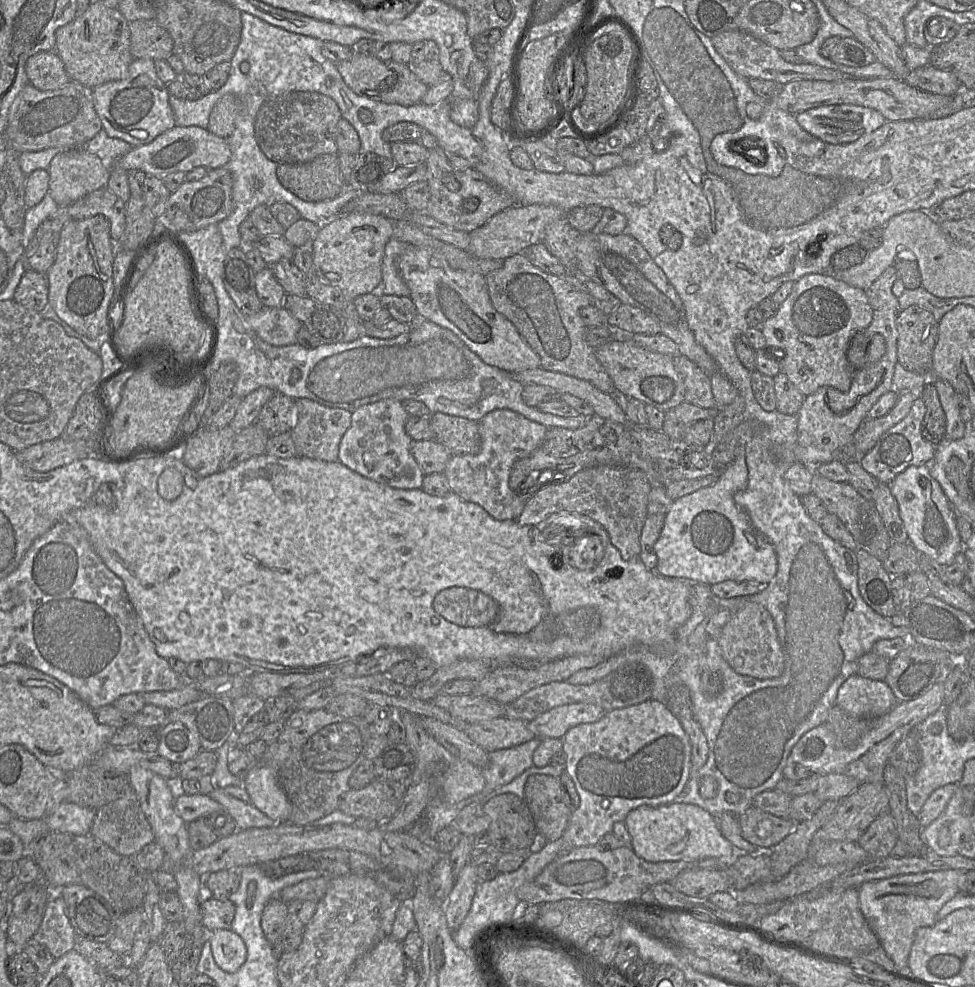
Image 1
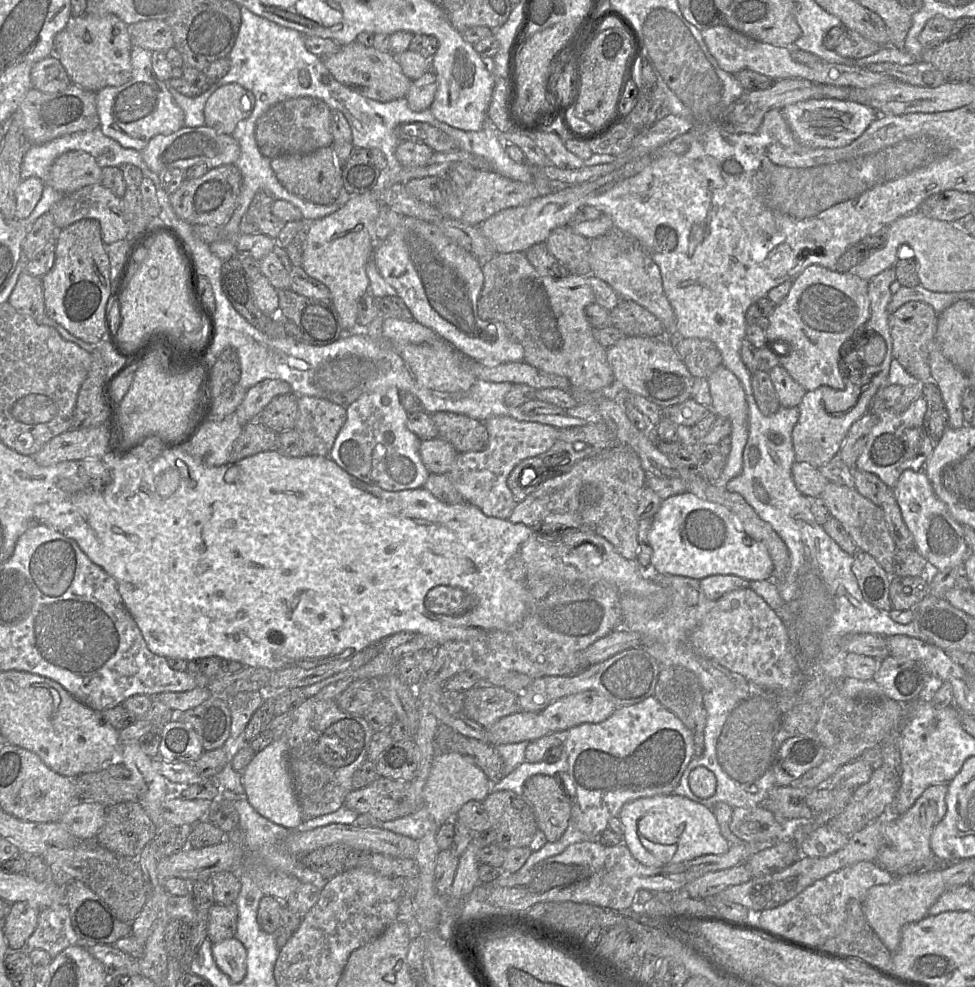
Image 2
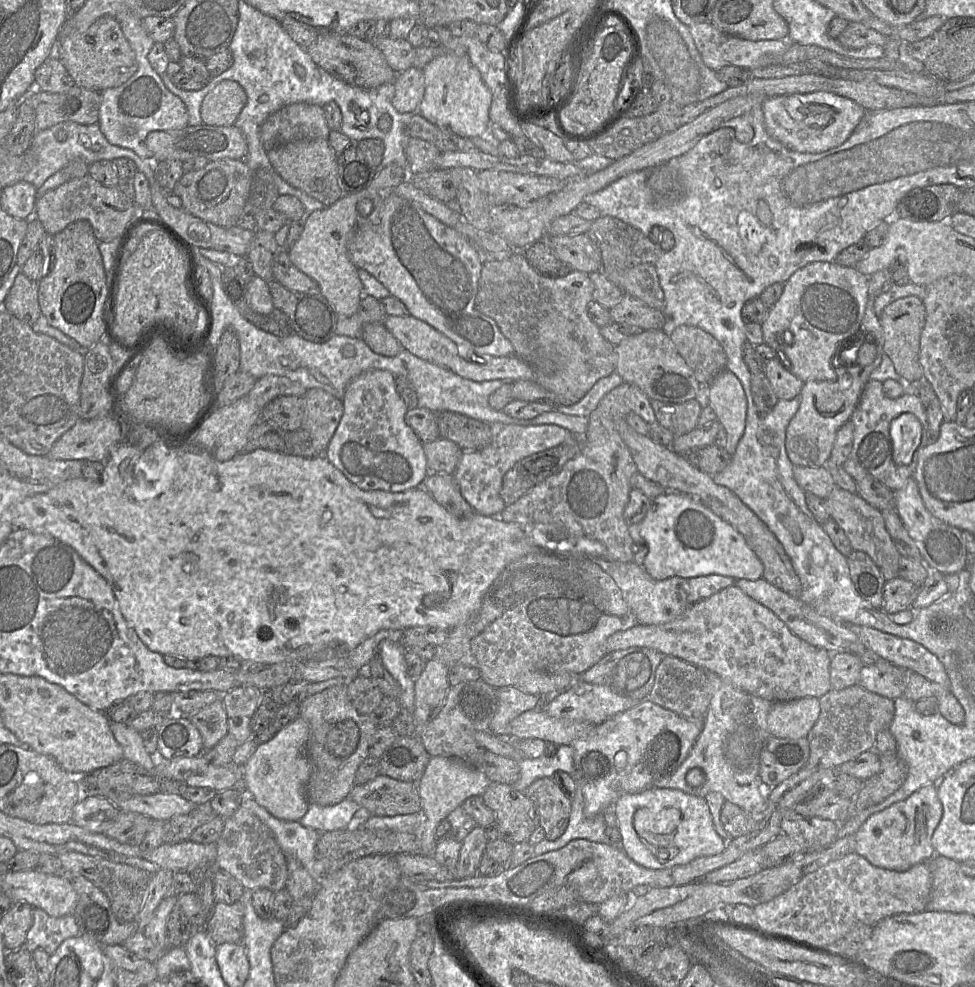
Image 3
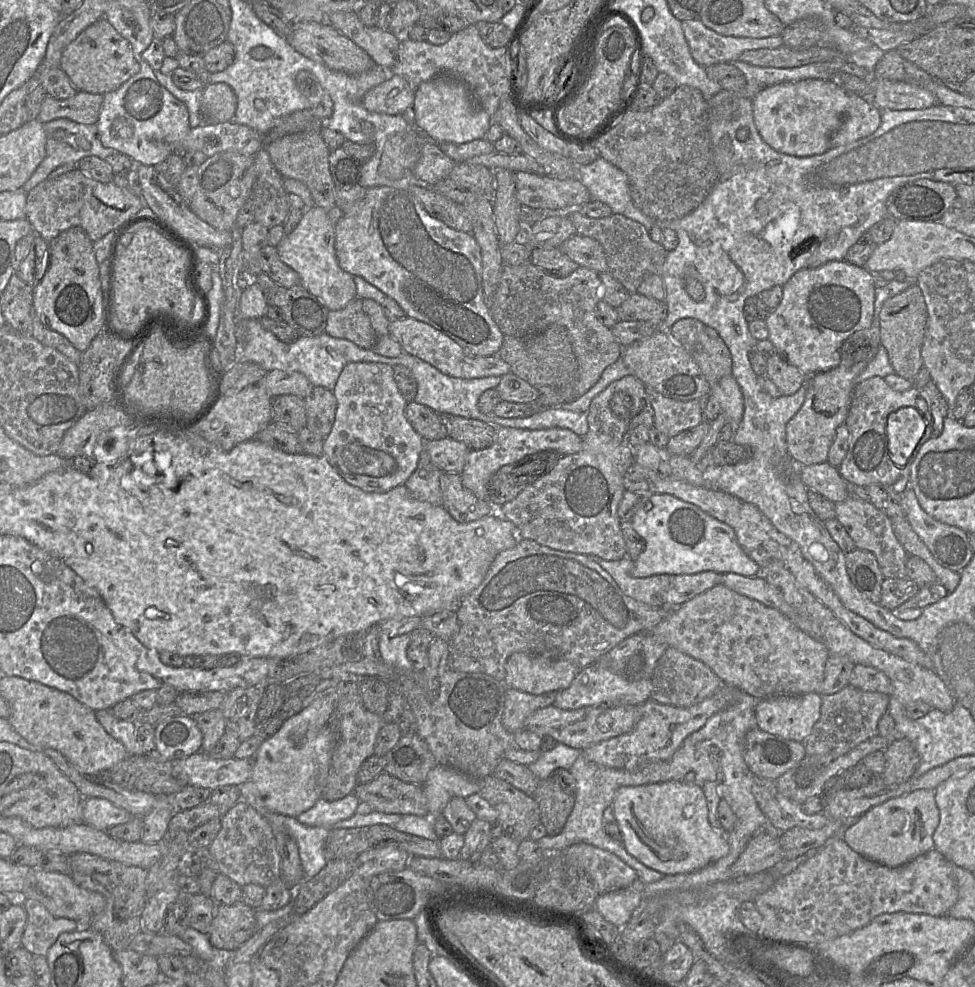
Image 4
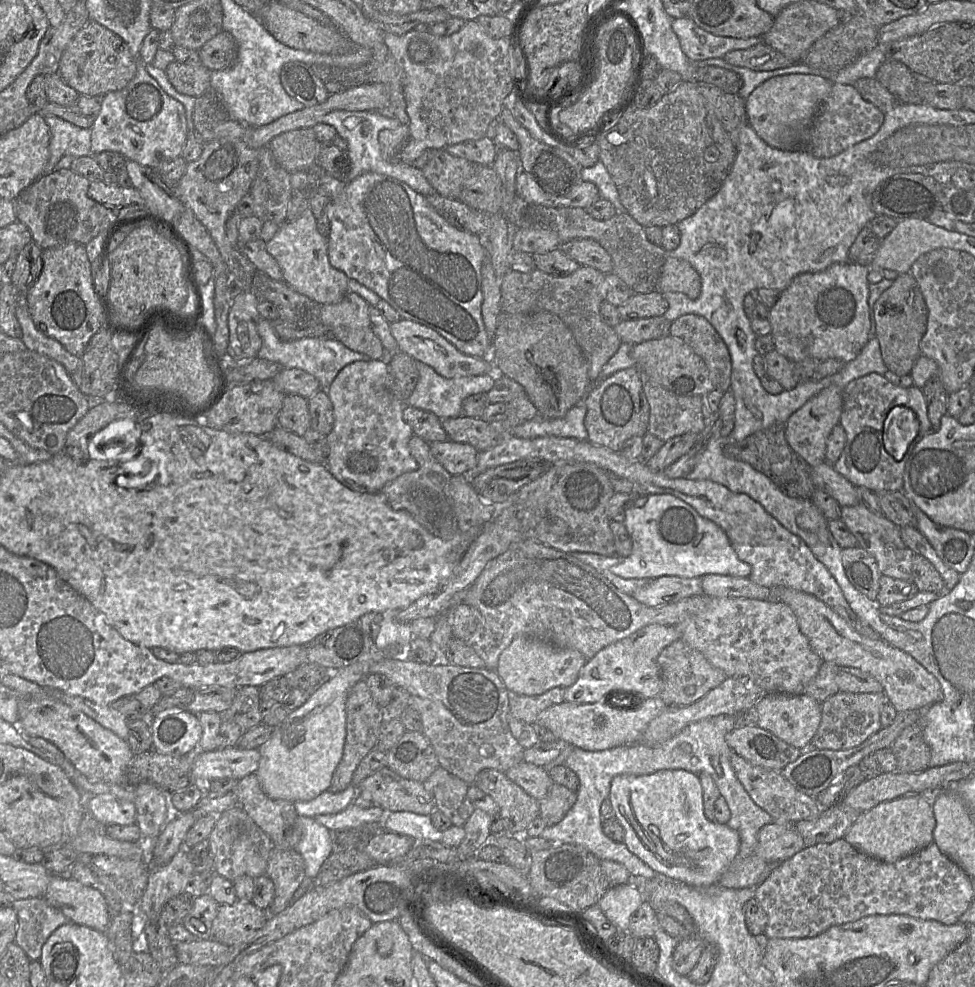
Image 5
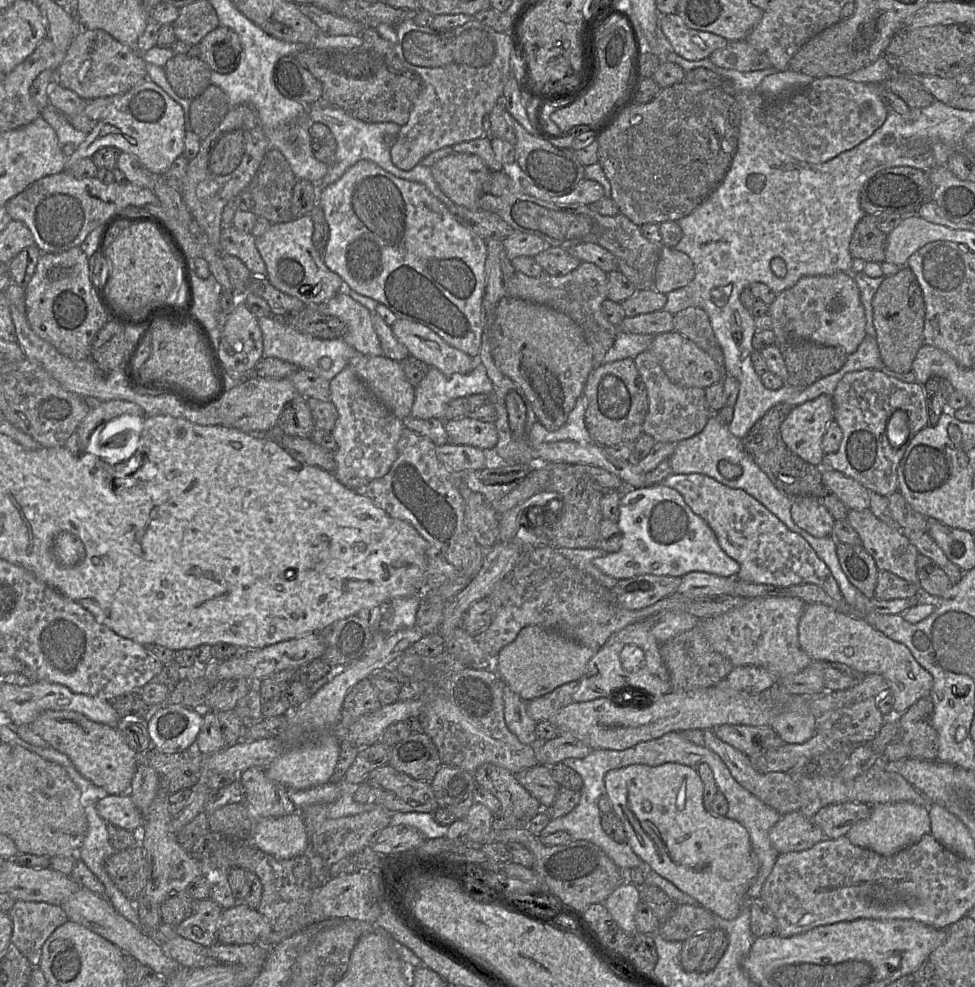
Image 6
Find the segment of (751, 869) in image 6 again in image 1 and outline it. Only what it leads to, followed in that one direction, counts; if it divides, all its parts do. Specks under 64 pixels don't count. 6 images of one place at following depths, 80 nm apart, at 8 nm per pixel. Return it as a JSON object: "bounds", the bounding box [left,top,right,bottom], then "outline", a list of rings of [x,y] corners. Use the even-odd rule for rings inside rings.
{"bounds":[625,801,737,862],"outline":[[[682,801],[651,807],[640,806],[625,818],[631,836],[630,847],[648,862],[697,861],[709,857],[737,856],[737,851],[719,829],[718,821],[698,805]]]}

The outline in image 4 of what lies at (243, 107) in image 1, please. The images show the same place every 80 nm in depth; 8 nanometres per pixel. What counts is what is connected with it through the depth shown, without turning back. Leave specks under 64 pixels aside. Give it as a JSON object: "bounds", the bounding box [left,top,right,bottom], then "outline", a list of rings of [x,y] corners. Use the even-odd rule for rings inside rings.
{"bounds":[200,83,237,124],"outline":[[[226,83],[207,84],[200,104],[202,124],[232,122],[237,108],[237,97]]]}

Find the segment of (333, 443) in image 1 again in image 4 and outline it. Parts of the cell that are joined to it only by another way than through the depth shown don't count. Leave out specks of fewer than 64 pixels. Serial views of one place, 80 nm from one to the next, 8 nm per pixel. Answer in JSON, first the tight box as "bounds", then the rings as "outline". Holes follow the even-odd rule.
{"bounds":[304,386,337,438],"outline":[[[314,386],[310,395],[304,398],[307,423],[306,427],[326,438],[333,427],[337,400],[332,391],[323,387]]]}

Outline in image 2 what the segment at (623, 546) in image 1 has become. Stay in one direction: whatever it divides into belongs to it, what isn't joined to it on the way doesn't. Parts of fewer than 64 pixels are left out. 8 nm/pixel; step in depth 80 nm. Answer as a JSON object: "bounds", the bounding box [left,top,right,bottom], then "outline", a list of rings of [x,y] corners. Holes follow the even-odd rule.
{"bounds":[508,443,647,560],"outline":[[[617,443],[541,484],[516,504],[508,520],[534,528],[549,516],[568,514],[576,519],[577,526],[583,526],[606,539],[622,557],[635,560],[639,549],[639,519],[636,514],[638,497],[639,492],[646,487],[647,477],[637,454],[626,444]]]}

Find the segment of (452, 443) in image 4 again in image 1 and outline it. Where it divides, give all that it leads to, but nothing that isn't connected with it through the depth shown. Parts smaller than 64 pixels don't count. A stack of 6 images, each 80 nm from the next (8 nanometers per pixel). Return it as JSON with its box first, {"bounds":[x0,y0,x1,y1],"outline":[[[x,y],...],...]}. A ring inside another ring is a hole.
{"bounds":[410,439,452,475],"outline":[[[434,439],[412,440],[410,450],[424,475],[444,472],[452,456],[445,446]]]}

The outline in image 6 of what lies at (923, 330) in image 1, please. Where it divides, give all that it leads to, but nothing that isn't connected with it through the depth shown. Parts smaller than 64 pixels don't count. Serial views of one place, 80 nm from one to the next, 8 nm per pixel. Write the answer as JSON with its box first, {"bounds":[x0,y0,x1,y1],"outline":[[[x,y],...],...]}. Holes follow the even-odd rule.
{"bounds":[872,265,925,373],"outline":[[[907,265],[902,266],[896,274],[884,277],[872,299],[872,315],[880,356],[885,367],[898,373],[906,373],[912,370],[912,363],[916,354],[924,344],[925,307],[923,293],[917,278]]]}

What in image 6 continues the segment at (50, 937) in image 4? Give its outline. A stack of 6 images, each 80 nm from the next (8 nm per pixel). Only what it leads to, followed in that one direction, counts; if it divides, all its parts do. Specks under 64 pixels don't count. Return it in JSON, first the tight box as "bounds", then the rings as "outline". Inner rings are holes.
{"bounds":[8,901,69,967],"outline":[[[16,901],[8,912],[13,922],[11,943],[37,967],[42,946],[56,928],[69,921],[60,905],[45,902]]]}

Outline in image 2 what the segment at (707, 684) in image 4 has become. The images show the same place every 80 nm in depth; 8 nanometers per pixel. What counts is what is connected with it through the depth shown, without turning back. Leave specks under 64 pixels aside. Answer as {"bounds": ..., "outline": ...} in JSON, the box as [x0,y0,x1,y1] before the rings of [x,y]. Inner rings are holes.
{"bounds":[653,666,706,755],"outline":[[[680,666],[662,667],[653,697],[692,732],[695,755],[701,754],[704,749],[706,710],[703,690],[696,675]]]}

